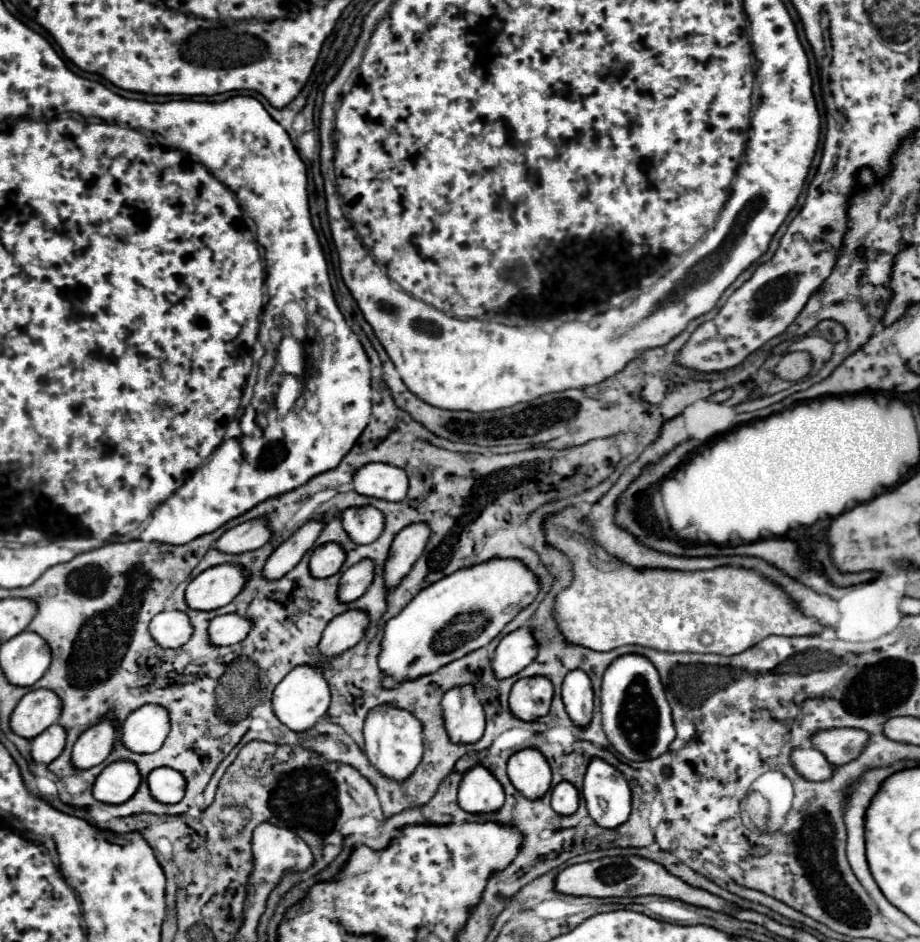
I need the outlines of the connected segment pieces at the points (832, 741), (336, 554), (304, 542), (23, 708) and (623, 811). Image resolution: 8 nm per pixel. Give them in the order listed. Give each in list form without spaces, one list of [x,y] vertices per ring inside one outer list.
[[[828,729],[818,731],[812,737],[812,745],[822,751],[832,765],[844,765],[854,761],[868,743],[868,731],[864,729]]]
[[[326,543],[326,545],[320,545],[320,547],[314,549],[308,567],[310,567],[312,577],[324,579],[324,577],[330,577],[330,575],[338,573],[344,559],[346,559],[346,555],[344,555],[340,545]]]
[[[310,521],[302,525],[288,541],[284,541],[274,553],[268,557],[266,565],[262,567],[262,577],[268,581],[284,577],[290,569],[298,565],[298,561],[304,557],[304,553],[314,545],[316,537],[320,535],[322,521]]]
[[[48,689],[28,691],[10,715],[10,729],[24,737],[32,739],[54,725],[60,717],[60,699]]]
[[[592,759],[584,777],[582,795],[596,825],[614,829],[630,817],[630,787],[624,775],[602,759]]]

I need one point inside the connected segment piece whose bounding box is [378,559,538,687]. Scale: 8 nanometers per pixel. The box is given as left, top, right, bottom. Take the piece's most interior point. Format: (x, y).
(462, 612)

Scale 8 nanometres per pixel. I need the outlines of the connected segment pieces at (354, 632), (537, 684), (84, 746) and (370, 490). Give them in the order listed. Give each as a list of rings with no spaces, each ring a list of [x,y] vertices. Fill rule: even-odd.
[[[346,611],[338,617],[334,617],[318,643],[318,649],[324,657],[336,657],[342,655],[346,649],[354,647],[366,631],[368,625],[368,615],[362,611]]]
[[[528,677],[514,683],[508,709],[522,721],[536,721],[548,715],[552,703],[552,683],[546,677]]]
[[[106,719],[94,727],[90,727],[86,733],[80,735],[80,739],[72,747],[72,767],[78,771],[90,769],[100,765],[112,751],[116,737],[116,727],[112,719]]]
[[[368,463],[354,471],[354,491],[384,501],[402,501],[408,491],[406,471],[388,463]]]

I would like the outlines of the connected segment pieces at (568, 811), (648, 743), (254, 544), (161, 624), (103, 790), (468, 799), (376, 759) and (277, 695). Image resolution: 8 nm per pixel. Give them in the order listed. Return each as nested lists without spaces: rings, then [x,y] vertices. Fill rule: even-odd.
[[[562,781],[552,789],[552,809],[558,815],[572,815],[578,809],[578,791],[572,783]]]
[[[622,655],[602,679],[602,727],[612,747],[628,761],[650,761],[668,751],[676,737],[670,705],[656,667],[642,655]]]
[[[264,519],[246,521],[238,527],[228,529],[216,543],[214,549],[220,549],[222,553],[246,553],[260,549],[270,539],[270,529]]]
[[[162,611],[154,615],[148,629],[150,637],[164,649],[182,647],[192,635],[192,625],[188,621],[188,615],[182,611]]]
[[[116,761],[98,775],[98,779],[92,787],[92,795],[94,795],[94,799],[98,799],[102,803],[118,805],[118,803],[128,801],[136,793],[140,781],[142,781],[142,777],[134,763]]]
[[[476,765],[460,783],[458,805],[468,813],[496,813],[504,805],[504,789],[484,765]]]
[[[376,707],[368,713],[364,723],[364,753],[370,765],[384,777],[396,783],[404,783],[416,769],[422,757],[422,725],[420,721],[404,709],[398,707]]]
[[[300,665],[294,667],[274,689],[272,693],[272,709],[274,715],[292,731],[304,733],[316,725],[318,719],[326,715],[330,703],[330,685],[324,679],[324,673],[318,667],[310,665]]]

